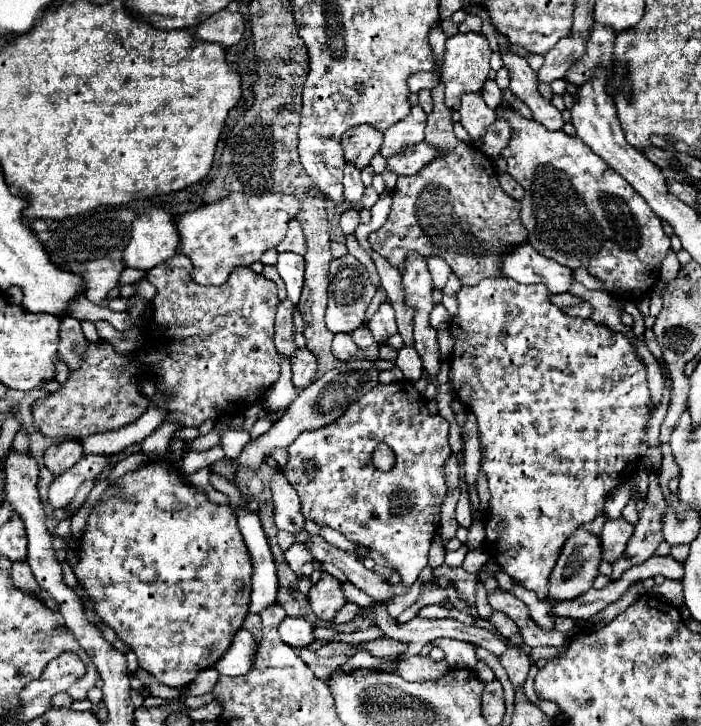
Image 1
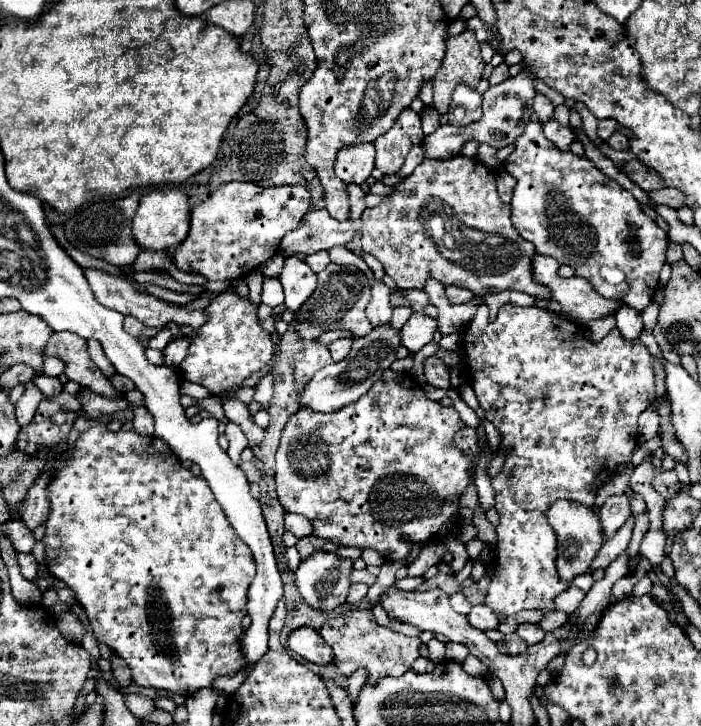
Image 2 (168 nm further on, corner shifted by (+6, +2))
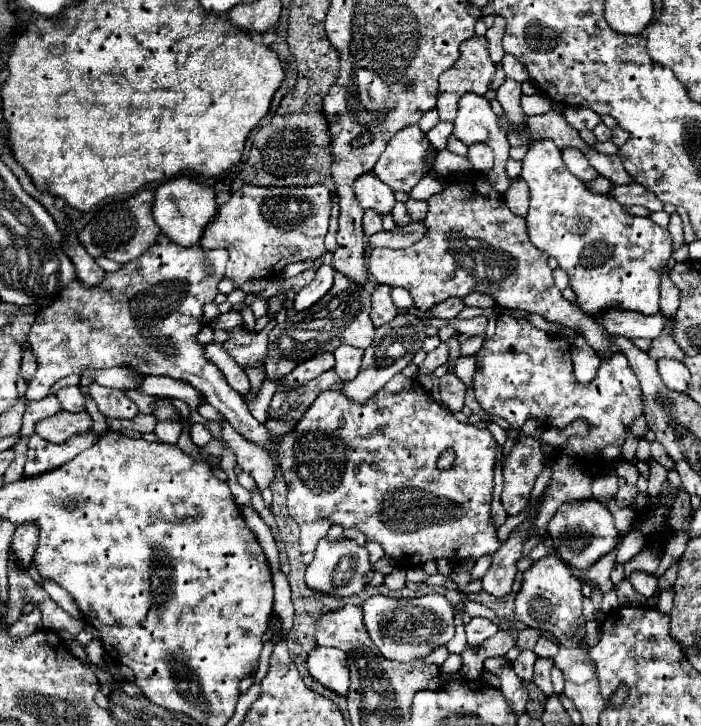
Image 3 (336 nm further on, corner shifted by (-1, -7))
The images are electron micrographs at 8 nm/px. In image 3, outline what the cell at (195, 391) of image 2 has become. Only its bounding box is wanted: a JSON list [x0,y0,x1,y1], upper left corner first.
[221,420,274,490]

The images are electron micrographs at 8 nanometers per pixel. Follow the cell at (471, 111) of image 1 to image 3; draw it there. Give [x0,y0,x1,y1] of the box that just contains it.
[452,94,510,194]

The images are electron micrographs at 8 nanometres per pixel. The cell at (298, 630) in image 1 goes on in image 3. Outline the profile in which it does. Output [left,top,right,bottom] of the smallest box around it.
[308,648,348,696]

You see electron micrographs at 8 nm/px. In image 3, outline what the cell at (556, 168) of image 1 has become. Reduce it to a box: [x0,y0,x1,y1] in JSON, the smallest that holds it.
[522,140,674,316]

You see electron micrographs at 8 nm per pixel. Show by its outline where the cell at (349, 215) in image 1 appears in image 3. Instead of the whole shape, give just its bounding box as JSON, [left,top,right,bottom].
[391,287,433,318]

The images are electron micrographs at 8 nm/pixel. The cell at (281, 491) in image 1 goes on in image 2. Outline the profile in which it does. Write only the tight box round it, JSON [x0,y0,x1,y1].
[285,513,311,537]

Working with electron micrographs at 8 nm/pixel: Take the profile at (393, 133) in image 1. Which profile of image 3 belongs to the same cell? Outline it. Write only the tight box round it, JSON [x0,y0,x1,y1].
[374,126,430,192]

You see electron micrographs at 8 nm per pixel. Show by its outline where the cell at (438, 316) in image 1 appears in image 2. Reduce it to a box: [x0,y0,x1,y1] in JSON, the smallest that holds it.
[401,313,437,353]

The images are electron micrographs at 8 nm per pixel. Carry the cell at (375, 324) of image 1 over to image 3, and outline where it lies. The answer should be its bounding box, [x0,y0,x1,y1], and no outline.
[370,284,398,326]

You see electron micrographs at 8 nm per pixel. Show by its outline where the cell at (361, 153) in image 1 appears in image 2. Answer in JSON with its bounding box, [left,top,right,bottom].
[335,143,375,185]

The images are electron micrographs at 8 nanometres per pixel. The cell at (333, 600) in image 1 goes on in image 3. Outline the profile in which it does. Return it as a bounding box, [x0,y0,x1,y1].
[306,538,372,594]

